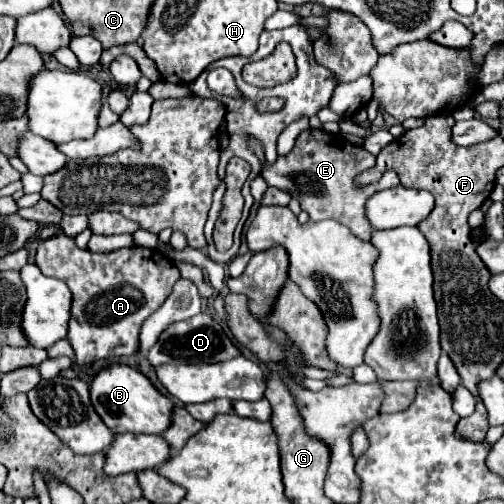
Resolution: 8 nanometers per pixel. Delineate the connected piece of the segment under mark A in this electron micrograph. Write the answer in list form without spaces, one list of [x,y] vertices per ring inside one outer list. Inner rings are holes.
[[[60,231],[38,245],[36,265],[44,275],[64,281],[72,291],[66,339],[74,349],[76,365],[134,355],[142,323],[160,309],[180,279],[180,269],[158,249],[128,247],[114,253],[90,253],[78,249],[74,239]]]

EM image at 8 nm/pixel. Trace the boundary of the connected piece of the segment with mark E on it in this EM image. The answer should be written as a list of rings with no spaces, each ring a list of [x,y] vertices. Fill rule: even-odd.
[[[306,129],[298,135],[296,145],[288,155],[278,157],[274,163],[266,163],[266,161],[262,163],[260,177],[270,187],[282,189],[282,191],[290,193],[294,199],[298,199],[302,209],[310,215],[312,221],[336,219],[342,225],[346,225],[356,237],[368,241],[372,227],[368,225],[368,219],[364,217],[366,199],[376,191],[396,187],[400,184],[400,180],[394,171],[390,171],[374,184],[357,189],[354,179],[362,171],[372,169],[376,163],[376,157],[372,153],[368,153],[364,147],[358,147],[352,143],[348,143],[348,149],[346,149],[344,137],[340,137],[340,135],[330,135],[322,129]],[[348,149],[360,149],[360,165]]]

